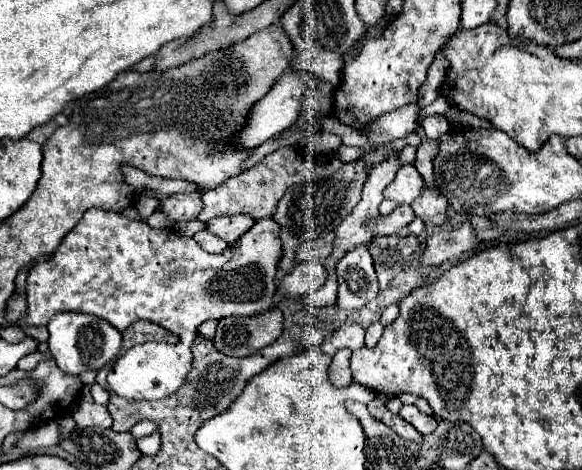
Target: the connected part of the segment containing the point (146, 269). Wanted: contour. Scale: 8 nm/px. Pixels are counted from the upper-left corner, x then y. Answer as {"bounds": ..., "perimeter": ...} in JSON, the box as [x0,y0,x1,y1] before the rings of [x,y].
{"bounds":[18,209,282,341],"perimeter":[[[90,209],[82,221],[64,237],[50,261],[36,265],[28,275],[28,317],[18,321],[20,327],[46,325],[60,311],[92,313],[106,319],[118,331],[124,331],[138,319],[152,321],[180,339],[194,341],[198,327],[208,319],[228,315],[256,315],[274,305],[274,277],[282,257],[280,225],[272,217],[258,219],[236,245],[228,245],[218,255],[204,251],[192,237],[180,237],[170,229],[152,229],[146,221],[130,221],[116,211]]]}

